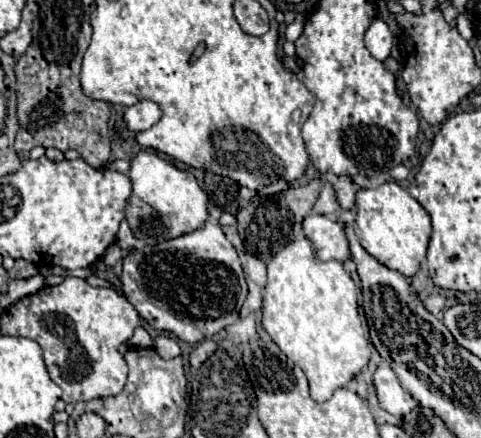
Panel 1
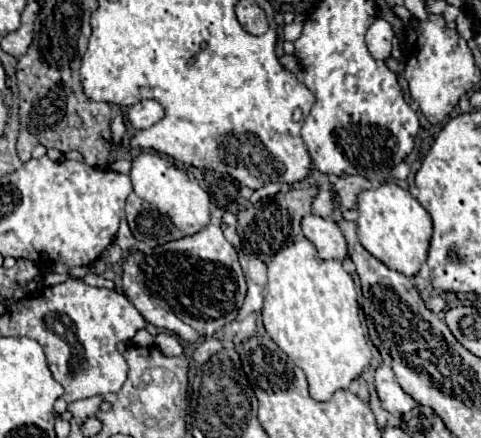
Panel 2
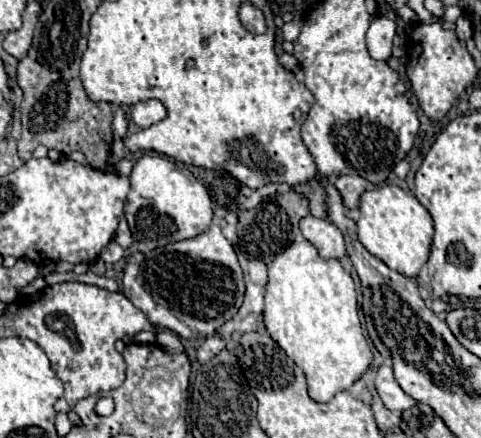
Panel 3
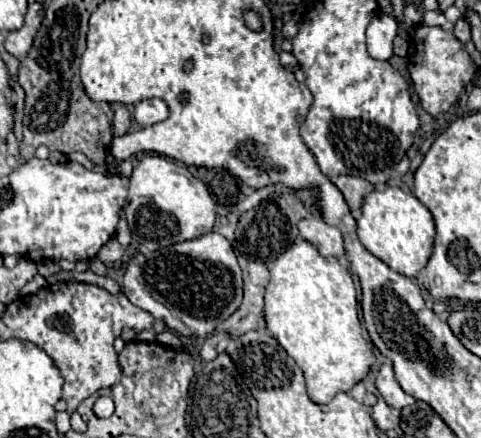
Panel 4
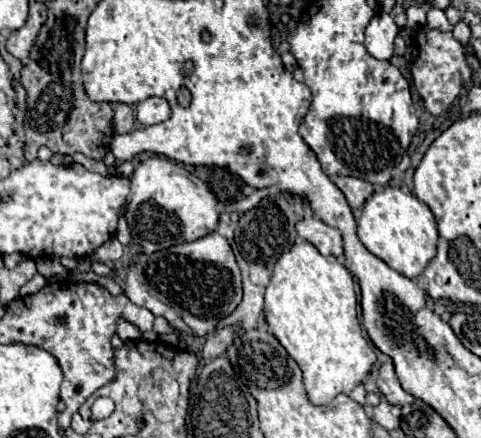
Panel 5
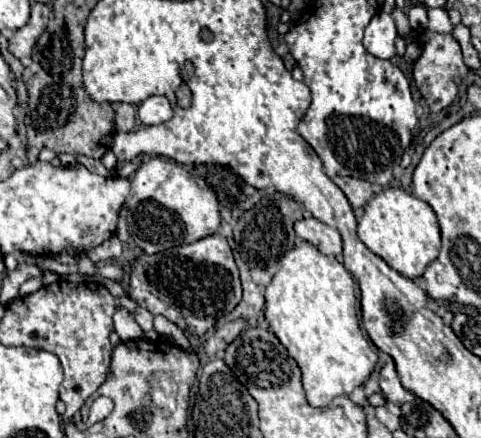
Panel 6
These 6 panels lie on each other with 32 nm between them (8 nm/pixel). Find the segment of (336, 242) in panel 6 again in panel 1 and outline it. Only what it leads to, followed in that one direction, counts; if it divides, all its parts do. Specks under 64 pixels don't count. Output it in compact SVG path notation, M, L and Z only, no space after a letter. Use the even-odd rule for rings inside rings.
M310 214L304 218L304 234L312 240L320 260L350 260L348 238L344 226L322 214Z

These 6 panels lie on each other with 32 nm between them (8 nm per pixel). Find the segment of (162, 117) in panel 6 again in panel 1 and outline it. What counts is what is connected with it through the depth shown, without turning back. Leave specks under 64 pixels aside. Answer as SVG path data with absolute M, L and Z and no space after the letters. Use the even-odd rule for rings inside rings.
M140 100L138 104L126 108L126 112L122 114L124 126L132 132L142 132L148 130L150 126L154 126L162 116L162 110L158 108L158 104L150 102L150 100Z

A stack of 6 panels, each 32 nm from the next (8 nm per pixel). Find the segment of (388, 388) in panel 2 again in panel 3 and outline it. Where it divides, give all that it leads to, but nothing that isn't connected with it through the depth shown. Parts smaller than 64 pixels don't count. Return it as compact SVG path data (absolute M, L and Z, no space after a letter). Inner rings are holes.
M382 364L378 368L378 374L376 374L376 390L378 390L382 402L384 402L384 406L388 410L404 412L404 410L408 410L408 408L412 408L416 404L416 400L412 396L408 396L400 388L400 384L396 382L390 364Z

